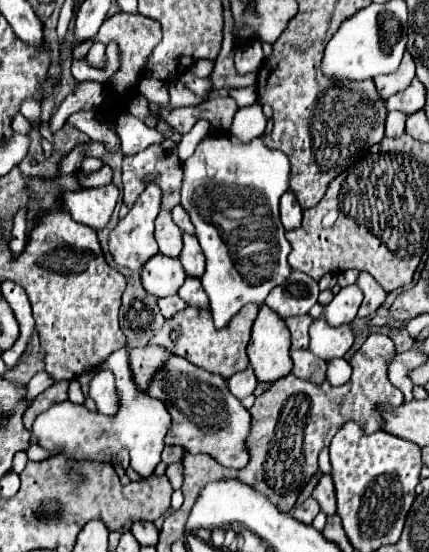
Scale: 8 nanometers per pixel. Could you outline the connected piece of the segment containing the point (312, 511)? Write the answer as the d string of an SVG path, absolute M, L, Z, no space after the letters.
M309 497L303 505L299 505L297 509L291 511L291 515L293 515L297 521L307 523L307 525L311 525L311 521L315 519L317 513L319 513L319 503L317 503L313 497Z

